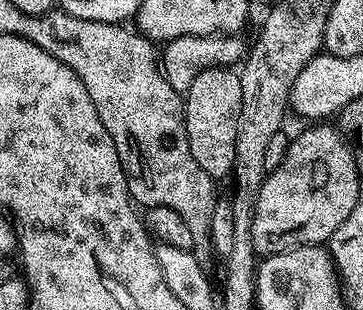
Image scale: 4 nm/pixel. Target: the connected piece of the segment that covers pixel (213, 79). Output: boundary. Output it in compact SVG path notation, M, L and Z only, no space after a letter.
M211 66L199 73L193 84L189 84L183 98L183 123L189 136L189 152L193 152L193 160L197 160L201 172L208 174L212 180L220 180L231 174L237 152L237 116L241 116L241 80L234 69Z

